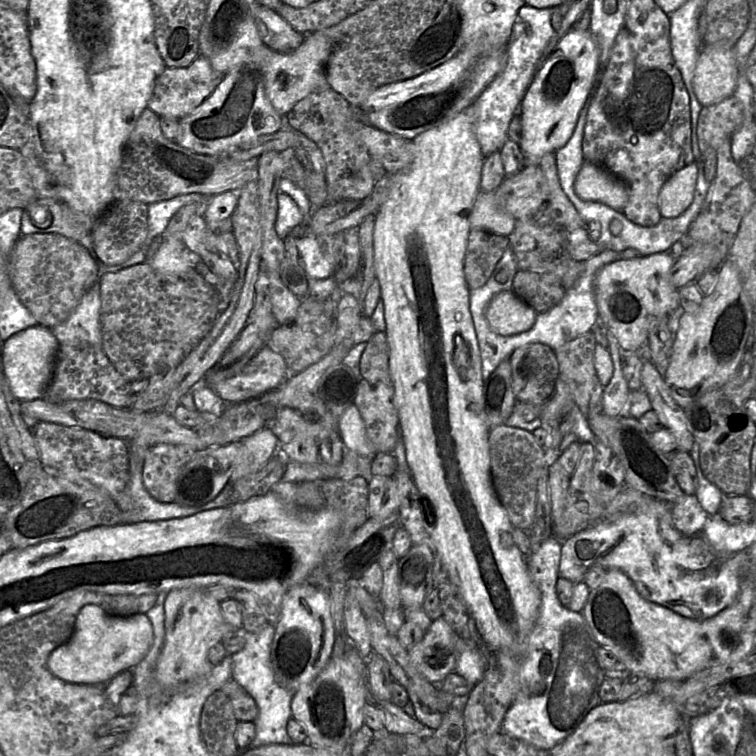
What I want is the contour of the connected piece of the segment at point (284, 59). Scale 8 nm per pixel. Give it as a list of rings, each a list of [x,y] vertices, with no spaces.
[[[342,22],[307,34],[294,51],[274,53],[264,71],[266,95],[280,115],[286,115],[299,101],[315,91],[328,88],[325,75],[326,62],[335,43],[343,36]]]

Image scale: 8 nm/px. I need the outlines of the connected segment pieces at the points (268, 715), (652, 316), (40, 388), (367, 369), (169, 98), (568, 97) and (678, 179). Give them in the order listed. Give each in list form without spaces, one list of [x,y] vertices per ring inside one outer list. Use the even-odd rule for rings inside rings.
[[[267,622],[255,632],[243,631],[244,647],[232,655],[232,678],[255,700],[258,715],[254,720],[255,738],[248,749],[268,744],[294,744],[287,733],[287,722],[292,717],[291,701],[293,693],[280,686],[274,675],[270,653],[275,632],[275,624]]]
[[[670,251],[632,259],[619,259],[602,267],[594,281],[599,320],[619,341],[626,352],[649,351],[652,328],[663,317],[681,307],[679,289],[671,283],[670,272],[676,260]]]
[[[42,325],[30,326],[8,338],[2,347],[2,369],[13,395],[20,401],[42,397],[52,376],[57,340],[51,329]]]
[[[386,331],[374,333],[367,341],[360,358],[359,373],[363,379],[370,382],[392,384]]]
[[[201,55],[187,67],[165,68],[155,80],[147,108],[159,117],[179,120],[193,112],[215,90],[223,76]]]
[[[571,29],[539,66],[516,114],[522,127],[519,147],[524,156],[525,167],[539,165],[546,153],[557,152],[568,142],[595,85],[599,69],[600,49],[589,29]]]
[[[698,161],[675,172],[663,185],[658,198],[663,218],[682,215],[691,205],[699,173]]]

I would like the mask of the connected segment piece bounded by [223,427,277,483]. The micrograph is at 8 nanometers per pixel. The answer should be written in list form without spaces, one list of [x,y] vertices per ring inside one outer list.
[[[262,427],[236,441],[238,442],[236,445],[233,444],[234,441],[223,445],[226,447],[227,456],[229,457],[230,483],[258,472],[277,449],[275,433],[268,427]]]

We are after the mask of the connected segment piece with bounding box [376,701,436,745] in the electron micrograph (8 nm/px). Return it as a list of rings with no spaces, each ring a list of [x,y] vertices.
[[[391,701],[380,702],[376,705],[378,706],[384,717],[384,729],[386,729],[390,733],[400,735],[413,734],[420,738],[424,738],[426,745],[427,739],[431,738],[436,730],[426,727],[425,725],[417,721],[414,717],[408,716],[408,714],[402,708],[398,707]]]

